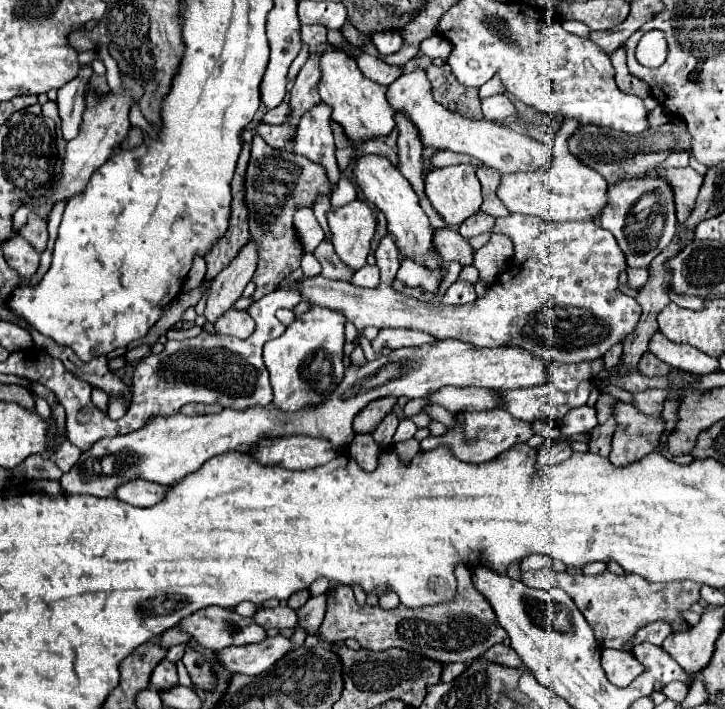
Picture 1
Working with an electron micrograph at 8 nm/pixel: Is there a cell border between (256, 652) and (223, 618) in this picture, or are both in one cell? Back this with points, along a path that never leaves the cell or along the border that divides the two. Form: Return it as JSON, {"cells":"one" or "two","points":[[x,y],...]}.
{"cells":"two","points":[[217,652],[219,650],[225,649],[226,647],[247,645],[250,643],[259,643],[260,641],[263,641],[267,636]]}

